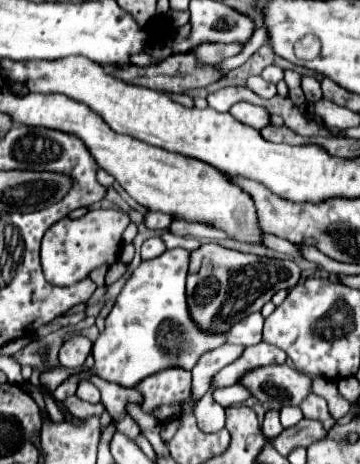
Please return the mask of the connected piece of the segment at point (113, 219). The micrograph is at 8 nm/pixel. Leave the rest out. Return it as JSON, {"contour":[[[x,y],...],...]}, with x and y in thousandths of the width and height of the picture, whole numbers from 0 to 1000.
{"contour":[[[264,450],[242,455],[219,472],[158,476],[119,511],[114,524],[114,575],[142,614],[192,619],[247,597],[281,571],[308,575],[336,545],[336,511],[358,485],[358,463],[331,450]]]}

